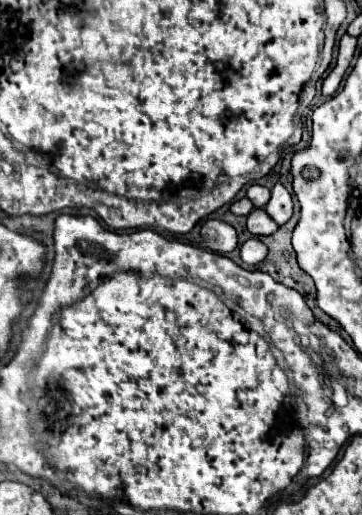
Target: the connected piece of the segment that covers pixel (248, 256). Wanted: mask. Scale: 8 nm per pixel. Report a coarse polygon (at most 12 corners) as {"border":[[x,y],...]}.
{"border":[[250,237],[240,247],[242,261],[256,265],[264,261],[268,247]]}

